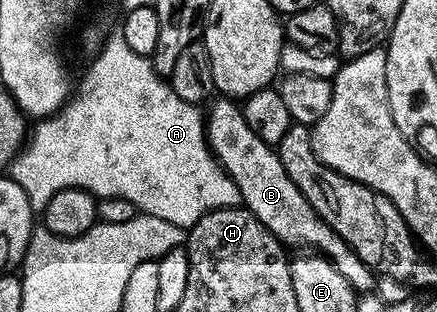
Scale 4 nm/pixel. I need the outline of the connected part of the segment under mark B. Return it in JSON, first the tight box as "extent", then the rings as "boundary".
{"extent":[205,97,375,292],"boundary":[[[228,97],[214,98],[208,107],[205,137],[209,140],[209,148],[214,157],[238,186],[244,207],[286,248],[301,249],[306,243],[309,246],[306,248],[331,260],[335,269],[347,277],[354,291],[372,292],[375,287],[373,270],[359,261],[355,249],[351,249],[351,245],[347,245],[347,241],[343,241],[343,237],[339,237],[339,233],[335,233],[335,229],[331,229],[331,225],[327,225],[319,213],[315,213],[315,209],[311,209],[307,197],[303,197],[303,193],[295,189],[295,181],[287,177],[287,169],[283,169],[283,161],[279,161],[276,150],[255,137],[255,133],[251,133],[251,125],[247,125],[241,107]]]}

